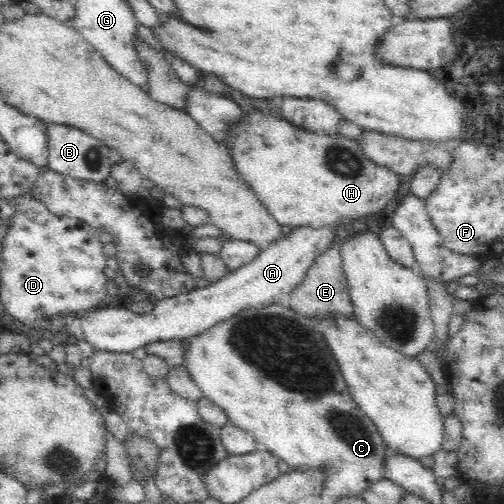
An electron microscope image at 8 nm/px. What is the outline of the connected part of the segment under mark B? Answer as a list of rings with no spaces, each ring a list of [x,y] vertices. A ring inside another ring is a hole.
[[[45,123],[48,166],[54,172],[71,176],[78,180],[91,180],[104,183],[110,176],[114,164],[110,160],[110,148],[101,140],[90,136],[86,131],[65,124]]]

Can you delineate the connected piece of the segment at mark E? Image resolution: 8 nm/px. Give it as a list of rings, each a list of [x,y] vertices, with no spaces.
[[[337,245],[329,247],[326,253],[316,259],[302,283],[298,284],[298,287],[294,288],[294,291],[289,294],[292,298],[291,310],[310,319],[324,317],[325,315],[326,317],[332,315],[332,317],[354,319],[354,308],[342,262],[340,248]]]

